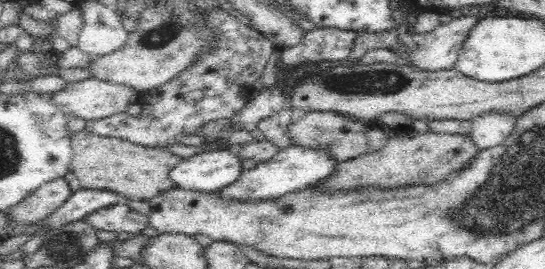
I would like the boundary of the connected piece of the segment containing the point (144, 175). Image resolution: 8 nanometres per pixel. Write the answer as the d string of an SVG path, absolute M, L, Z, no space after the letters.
M85 131L71 138L73 152L68 171L75 174L82 189L112 190L130 200L151 200L158 194L177 188L169 179L169 171L183 161L183 157L161 147L145 147L114 137L101 137Z

